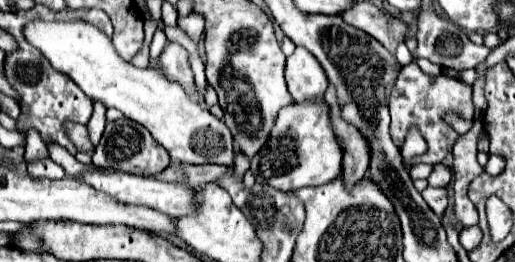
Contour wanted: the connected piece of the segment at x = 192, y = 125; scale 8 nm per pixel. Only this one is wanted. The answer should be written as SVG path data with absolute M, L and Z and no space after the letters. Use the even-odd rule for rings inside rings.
M30 21L30 25L24 25L22 29L26 41L36 47L50 63L56 71L68 75L90 99L100 101L104 107L114 107L118 111L122 111L128 119L144 125L150 135L168 151L168 155L174 161L180 163L192 163L192 165L202 165L202 163L216 163L216 165L228 165L232 167L234 161L234 151L232 151L232 135L230 129L224 125L224 121L216 119L208 109L204 109L202 105L190 101L184 93L184 89L180 89L178 83L168 81L160 71L146 67L134 67L132 63L126 63L122 57L118 57L112 39L100 31L96 25L88 23L88 21Z

